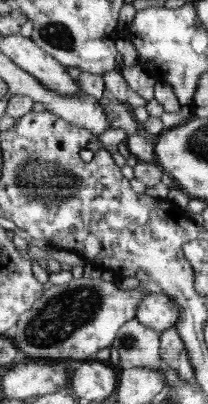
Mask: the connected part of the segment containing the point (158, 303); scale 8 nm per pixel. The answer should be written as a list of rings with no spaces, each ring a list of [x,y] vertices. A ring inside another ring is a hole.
[[[151,293],[140,300],[134,318],[149,329],[162,332],[175,326],[179,316],[175,303],[169,297]]]

